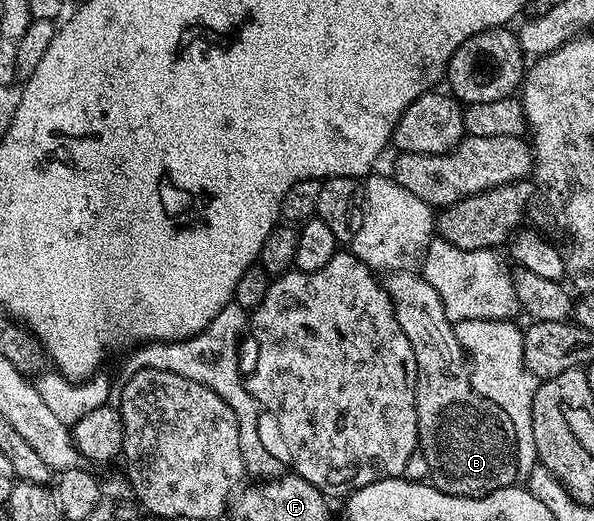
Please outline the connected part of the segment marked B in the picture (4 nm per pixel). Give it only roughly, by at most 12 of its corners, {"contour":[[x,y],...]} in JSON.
{"contour":[[383,283],[417,367],[433,487],[514,487],[515,422],[471,386],[435,286]]}

